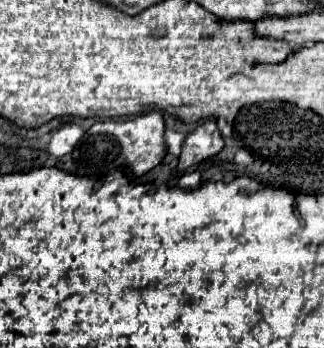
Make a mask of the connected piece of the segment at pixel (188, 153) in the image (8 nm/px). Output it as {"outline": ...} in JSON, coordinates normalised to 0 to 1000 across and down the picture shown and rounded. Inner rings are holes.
{"outline":[[[639,345],[627,356],[614,356],[571,397],[546,489],[571,494],[590,477],[614,477],[620,466],[633,466],[651,448],[664,448],[670,437],[682,437],[682,425],[688,425],[688,397],[676,385],[670,351],[664,345]]]}

